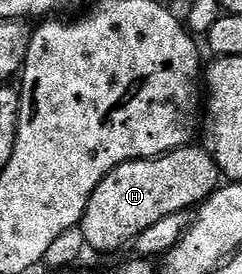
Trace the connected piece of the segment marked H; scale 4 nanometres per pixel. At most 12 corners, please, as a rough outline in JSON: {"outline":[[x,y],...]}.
{"outline":[[203,146],[118,165],[79,221],[114,251],[209,199],[220,167]]}

